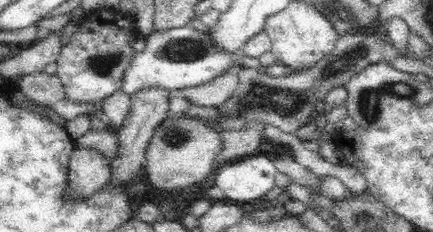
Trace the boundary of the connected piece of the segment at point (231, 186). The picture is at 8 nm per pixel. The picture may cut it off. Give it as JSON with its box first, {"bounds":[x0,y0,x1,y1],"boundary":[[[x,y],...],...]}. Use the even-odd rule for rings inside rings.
{"bounds":[214,151,276,205],"boundary":[[[261,151],[222,162],[214,170],[214,178],[225,197],[248,205],[274,191],[276,173],[274,163]]]}

